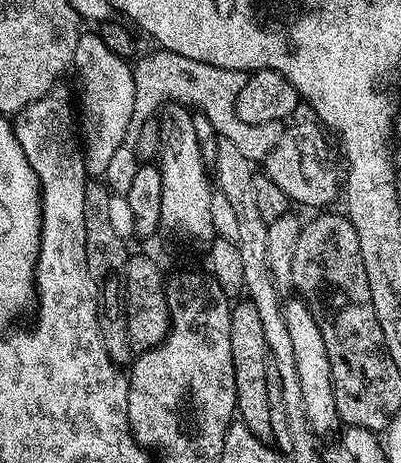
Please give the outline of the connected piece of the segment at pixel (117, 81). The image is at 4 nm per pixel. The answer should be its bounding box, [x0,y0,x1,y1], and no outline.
[72,34,139,176]

